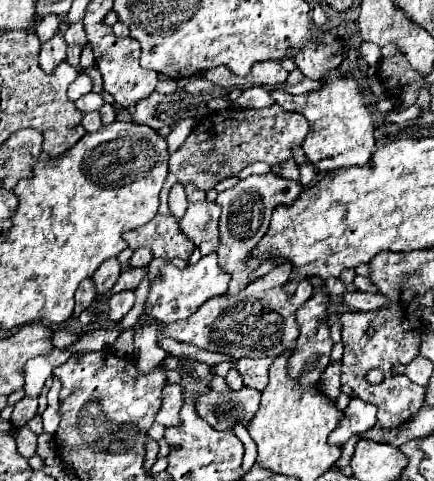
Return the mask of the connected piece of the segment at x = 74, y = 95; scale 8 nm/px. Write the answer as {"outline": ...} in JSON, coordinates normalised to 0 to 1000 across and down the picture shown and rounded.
{"outline":[[[187,150],[177,166],[159,179],[159,208],[182,208],[191,195],[210,191],[210,183],[214,183],[214,166],[196,150]]]}

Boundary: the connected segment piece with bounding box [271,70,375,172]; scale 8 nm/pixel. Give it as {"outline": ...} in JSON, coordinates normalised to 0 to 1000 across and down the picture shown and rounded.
{"outline":[[[763,146],[744,162],[744,179],[726,191],[675,200],[661,195],[657,187],[629,187],[624,195],[643,220],[671,233],[689,233],[712,249],[721,274],[707,279],[694,308],[703,324],[740,358],[767,358],[776,349],[800,349],[800,345],[836,345],[850,337],[864,312],[864,283],[859,283],[864,262],[846,229],[846,216],[836,208],[836,195],[827,187],[827,175],[809,158],[795,158],[781,146]]]}

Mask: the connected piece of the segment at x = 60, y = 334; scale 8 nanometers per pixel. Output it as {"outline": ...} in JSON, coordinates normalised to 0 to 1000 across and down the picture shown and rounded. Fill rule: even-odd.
{"outline":[[[131,686],[122,699],[122,719],[127,723],[164,723],[182,707],[177,694],[154,690],[154,686]]]}

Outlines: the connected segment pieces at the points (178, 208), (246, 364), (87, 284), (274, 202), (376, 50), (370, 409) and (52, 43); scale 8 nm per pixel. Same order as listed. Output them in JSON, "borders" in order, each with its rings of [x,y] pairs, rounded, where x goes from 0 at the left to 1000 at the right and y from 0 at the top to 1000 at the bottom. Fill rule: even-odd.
{"borders":[[[[412,378],[412,383],[399,383],[399,391],[394,391],[394,403],[389,403],[389,432],[394,432],[394,441],[403,445],[403,453],[408,457],[417,457],[417,449],[426,445],[426,432],[431,432],[431,403],[426,403],[426,395],[422,395],[422,383]]],[[[597,744],[597,748],[546,748],[541,765],[555,773],[565,802],[606,811],[620,794],[620,761],[629,757],[629,744]]],[[[210,578],[191,582],[191,586],[182,590],[182,599],[177,599],[177,611],[173,611],[173,649],[168,649],[168,657],[177,661],[182,649],[200,644],[200,640],[219,628],[219,620],[224,620],[224,607],[219,607],[214,582],[210,582]]],[[[634,358],[606,362],[606,366],[574,366],[565,374],[551,374],[537,391],[505,399],[500,424],[509,424],[509,457],[505,457],[505,520],[500,520],[502,549],[521,565],[532,565],[532,590],[523,611],[546,611],[555,599],[569,595],[569,578],[583,561],[601,553],[601,541],[583,541],[574,524],[583,511],[606,495],[606,486],[620,474],[624,441],[643,424],[671,424],[689,403],[698,399],[694,378],[657,374],[638,366]]],[[[836,87],[832,96],[832,116],[836,125],[850,133],[850,137],[873,137],[882,116],[878,116],[878,100],[864,96],[864,91],[850,91],[850,87]]],[[[809,827],[804,844],[795,848],[790,873],[763,898],[758,919],[790,927],[809,906],[850,894],[864,877],[869,877],[869,844],[859,844],[841,832],[827,832],[827,827]]],[[[131,67],[113,87],[99,87],[94,91],[94,112],[90,112],[90,133],[99,141],[104,154],[122,154],[127,141],[150,129],[150,104],[154,104],[154,91],[145,83],[145,71]]]]}

